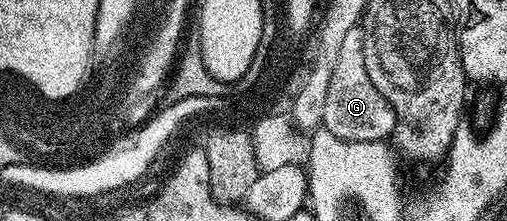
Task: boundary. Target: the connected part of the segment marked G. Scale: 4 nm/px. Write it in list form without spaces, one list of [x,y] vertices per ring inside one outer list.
[[[361,27],[348,30],[344,38],[344,47],[340,49],[333,62],[329,69],[329,79],[325,81],[326,95],[321,101],[324,106],[321,127],[336,134],[336,138],[348,142],[389,141],[394,135],[394,111],[384,94],[380,94],[376,86],[372,86],[372,78],[368,78],[368,66],[364,64],[364,38]]]

